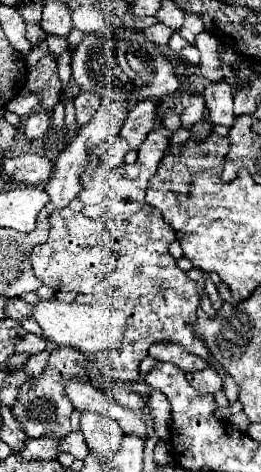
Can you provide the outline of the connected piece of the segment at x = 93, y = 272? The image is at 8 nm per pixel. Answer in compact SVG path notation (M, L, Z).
M158 128L158 130L150 132L148 138L144 140L142 148L138 150L138 160L136 160L134 164L124 164L123 156L125 156L129 148L124 151L124 154L104 154L97 157L98 161L91 160L88 162L88 164L82 168L80 174L82 190L80 194L78 194L78 199L75 198L72 200L72 202L67 206L69 208L56 210L56 212L50 216L50 234L48 234L48 240L46 240L44 244L34 246L32 252L30 252L32 272L34 272L34 276L36 276L42 284L46 284L36 290L36 293L42 299L50 300L50 298L56 298L58 302L64 302L64 304L68 304L68 302L78 302L78 304L88 304L88 306L108 308L108 312L110 312L110 308L114 308L114 310L120 310L120 312L126 314L126 324L124 324L124 332L122 332L122 346L120 346L118 350L104 350L104 352L98 352L98 354L94 356L94 362L96 362L96 366L100 368L100 372L102 372L106 378L114 378L114 380L126 380L126 382L130 382L130 380L138 380L138 366L140 366L140 362L148 356L148 348L150 348L154 342L160 342L160 340L174 340L174 344L180 344L180 346L184 346L186 350L194 352L196 356L204 358L204 360L208 362L208 366L212 366L212 368L218 370L218 374L222 376L222 380L228 378L228 372L226 372L222 366L218 366L218 364L214 364L214 362L210 360L210 352L208 352L206 344L204 344L204 342L198 342L198 338L196 338L196 310L198 310L198 304L200 304L200 294L198 294L198 286L196 286L196 282L190 280L190 278L188 278L180 268L176 268L176 260L170 256L170 250L168 250L168 248L170 248L170 244L176 240L176 234L174 234L172 226L164 222L164 218L160 216L160 210L158 210L158 208L152 208L150 204L146 204L146 188L148 188L148 180L150 180L150 176L156 172L160 160L162 160L162 158L168 154L168 150L170 150L170 140L172 140L170 136L172 136L172 130L166 130L166 128Z

